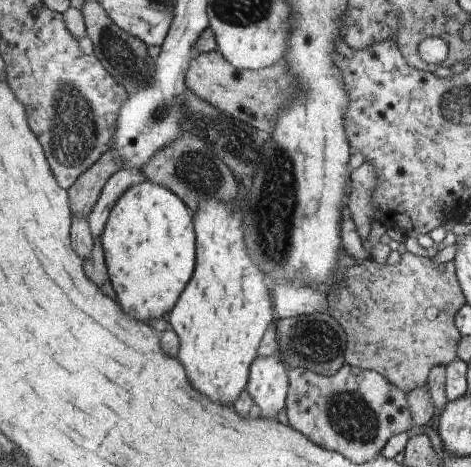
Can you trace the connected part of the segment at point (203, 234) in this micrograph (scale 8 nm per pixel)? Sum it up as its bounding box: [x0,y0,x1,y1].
[169,197,277,405]

